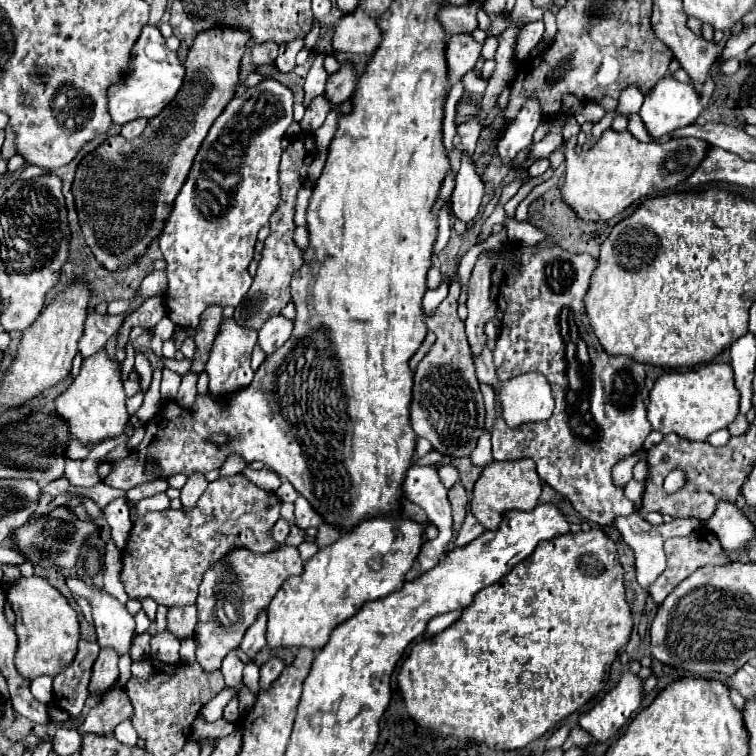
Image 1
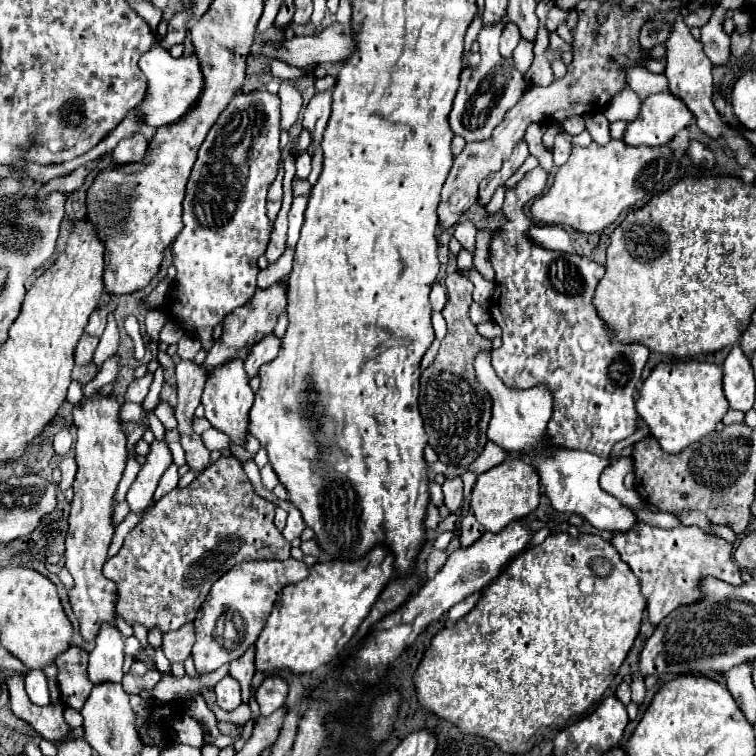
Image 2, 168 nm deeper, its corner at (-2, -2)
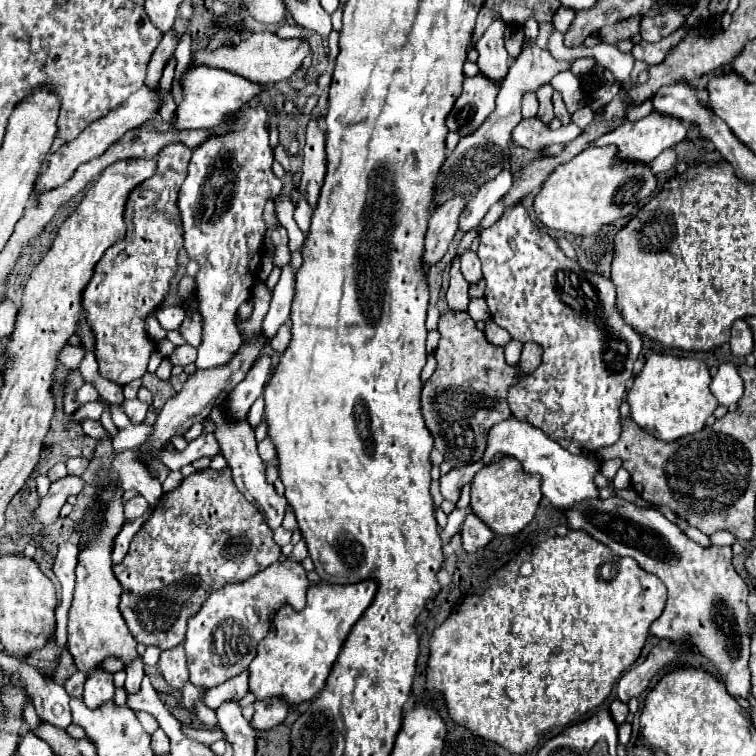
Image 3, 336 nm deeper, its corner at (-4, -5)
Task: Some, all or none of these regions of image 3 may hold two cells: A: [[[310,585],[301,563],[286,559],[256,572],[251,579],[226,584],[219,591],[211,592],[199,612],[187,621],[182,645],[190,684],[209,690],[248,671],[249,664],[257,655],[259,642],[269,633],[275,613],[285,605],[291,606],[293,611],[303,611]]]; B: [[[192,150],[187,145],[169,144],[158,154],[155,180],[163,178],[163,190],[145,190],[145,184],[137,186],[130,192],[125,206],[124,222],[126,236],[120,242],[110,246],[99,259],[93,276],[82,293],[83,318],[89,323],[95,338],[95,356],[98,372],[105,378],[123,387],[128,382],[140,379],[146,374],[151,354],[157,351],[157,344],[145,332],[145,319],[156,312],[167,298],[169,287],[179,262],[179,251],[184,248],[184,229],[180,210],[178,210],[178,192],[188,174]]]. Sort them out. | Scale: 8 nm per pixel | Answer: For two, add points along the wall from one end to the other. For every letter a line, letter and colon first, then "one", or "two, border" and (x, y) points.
A: one
B: one

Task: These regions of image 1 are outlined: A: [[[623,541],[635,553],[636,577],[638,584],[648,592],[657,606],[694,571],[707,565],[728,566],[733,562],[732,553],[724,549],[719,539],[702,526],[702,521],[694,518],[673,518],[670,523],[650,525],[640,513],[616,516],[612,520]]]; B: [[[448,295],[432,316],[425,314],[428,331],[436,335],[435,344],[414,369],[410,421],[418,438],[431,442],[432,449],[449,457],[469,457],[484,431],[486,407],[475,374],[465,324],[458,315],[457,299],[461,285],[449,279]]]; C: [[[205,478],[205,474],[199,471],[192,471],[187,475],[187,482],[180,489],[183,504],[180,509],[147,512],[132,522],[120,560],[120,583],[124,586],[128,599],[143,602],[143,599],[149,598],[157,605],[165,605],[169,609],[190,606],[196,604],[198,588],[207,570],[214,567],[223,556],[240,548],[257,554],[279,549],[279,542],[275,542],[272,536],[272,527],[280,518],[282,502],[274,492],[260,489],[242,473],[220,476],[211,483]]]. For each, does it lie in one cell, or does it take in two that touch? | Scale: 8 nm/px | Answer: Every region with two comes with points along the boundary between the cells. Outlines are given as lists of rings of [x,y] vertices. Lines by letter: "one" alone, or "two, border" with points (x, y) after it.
A: two, border (702, 528), (695, 529), (689, 534), (671, 536), (662, 544), (665, 568), (647, 590)
B: one
C: two, border (209, 483), (193, 507), (182, 507)

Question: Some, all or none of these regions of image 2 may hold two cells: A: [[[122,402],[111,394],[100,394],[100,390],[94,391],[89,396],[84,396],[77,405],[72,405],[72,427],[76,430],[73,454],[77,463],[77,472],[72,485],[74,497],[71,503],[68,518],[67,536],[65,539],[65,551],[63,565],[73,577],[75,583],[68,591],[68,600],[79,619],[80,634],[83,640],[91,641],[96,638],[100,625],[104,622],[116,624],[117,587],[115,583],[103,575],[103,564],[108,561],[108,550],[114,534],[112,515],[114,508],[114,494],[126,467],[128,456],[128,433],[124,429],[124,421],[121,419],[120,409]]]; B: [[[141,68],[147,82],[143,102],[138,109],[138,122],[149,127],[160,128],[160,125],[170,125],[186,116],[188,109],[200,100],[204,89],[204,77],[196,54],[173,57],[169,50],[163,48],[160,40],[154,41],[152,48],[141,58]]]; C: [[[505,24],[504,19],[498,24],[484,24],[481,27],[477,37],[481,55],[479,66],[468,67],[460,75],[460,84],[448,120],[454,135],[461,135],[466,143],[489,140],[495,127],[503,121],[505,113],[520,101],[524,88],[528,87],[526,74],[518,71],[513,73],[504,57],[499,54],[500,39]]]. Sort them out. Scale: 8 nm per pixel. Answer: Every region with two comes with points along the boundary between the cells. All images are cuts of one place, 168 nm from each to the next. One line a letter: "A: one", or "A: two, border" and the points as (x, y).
A: one
B: one
C: one

